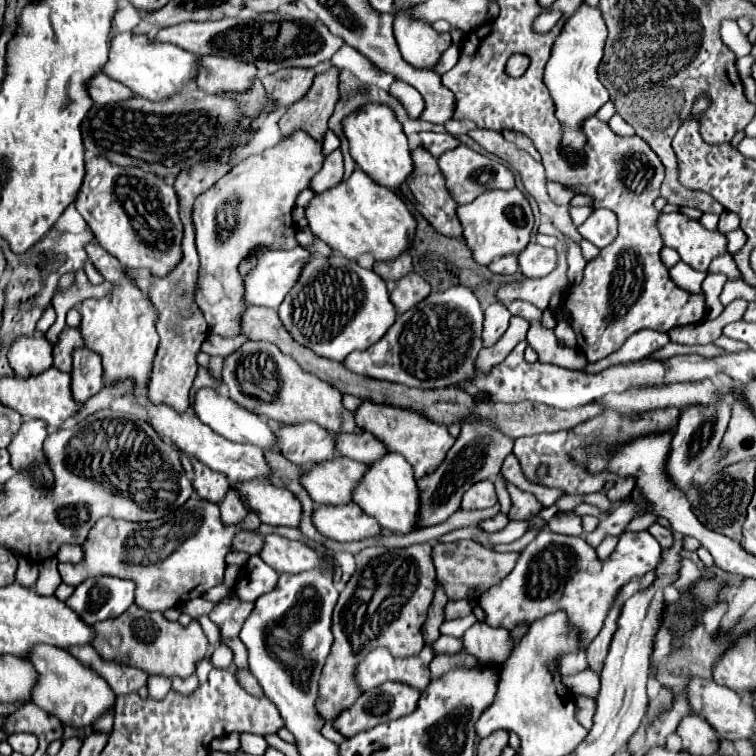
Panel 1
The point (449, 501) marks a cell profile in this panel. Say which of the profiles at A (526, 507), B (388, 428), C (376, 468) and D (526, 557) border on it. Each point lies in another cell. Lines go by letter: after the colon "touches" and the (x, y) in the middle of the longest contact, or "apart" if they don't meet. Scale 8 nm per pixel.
A: touches (509, 497)
B: touches (439, 464)
C: touches (418, 505)
D: apart

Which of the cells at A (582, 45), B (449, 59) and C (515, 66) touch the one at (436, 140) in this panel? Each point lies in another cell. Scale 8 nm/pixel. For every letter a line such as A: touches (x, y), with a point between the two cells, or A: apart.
A: apart
B: apart
C: apart

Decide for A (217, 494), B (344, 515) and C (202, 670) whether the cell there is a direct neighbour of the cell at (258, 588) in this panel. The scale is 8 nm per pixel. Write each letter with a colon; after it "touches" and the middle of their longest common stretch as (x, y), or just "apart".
A: apart
B: apart
C: apart

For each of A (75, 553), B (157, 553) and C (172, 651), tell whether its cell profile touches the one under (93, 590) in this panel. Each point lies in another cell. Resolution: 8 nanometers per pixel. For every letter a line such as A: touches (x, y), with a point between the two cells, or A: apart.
A: apart
B: touches (116, 578)
C: touches (112, 618)

